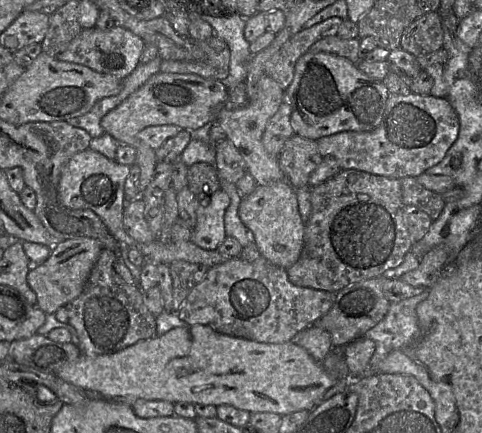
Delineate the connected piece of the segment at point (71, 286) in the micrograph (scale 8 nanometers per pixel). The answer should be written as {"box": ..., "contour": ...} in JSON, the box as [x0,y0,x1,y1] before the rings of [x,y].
{"box":[27,239,102,314],"contour":[[[71,239],[54,246],[45,262],[32,265],[27,279],[37,296],[37,307],[46,314],[55,314],[61,306],[77,298],[84,290],[102,249],[102,245],[95,239]]]}

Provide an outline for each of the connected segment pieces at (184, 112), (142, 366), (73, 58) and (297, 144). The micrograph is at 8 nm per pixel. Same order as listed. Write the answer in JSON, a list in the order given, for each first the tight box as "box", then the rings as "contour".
[{"box":[101,72,228,196],"contour":[[[159,72],[102,118],[101,127],[106,134],[120,145],[128,145],[136,150],[136,164],[140,169],[140,196],[153,178],[157,160],[155,151],[139,140],[138,133],[144,128],[158,125],[174,125],[192,132],[215,118],[217,122],[217,110],[227,100],[228,90],[220,80],[205,79],[193,74]]]},{"box":[57,325,336,417],"contour":[[[193,325],[187,327],[173,328],[163,335],[156,335],[152,338],[140,340],[137,343],[128,346],[120,351],[101,354],[98,356],[82,355],[77,361],[63,366],[57,373],[57,377],[71,383],[83,390],[97,391],[102,395],[102,400],[116,403],[124,403],[132,406],[138,400],[146,401],[168,401],[173,404],[184,402],[194,405],[211,405],[218,407],[221,405],[232,406],[239,410],[253,413],[274,413],[281,417],[292,414],[297,411],[312,411],[322,401],[326,391],[336,384],[333,379],[323,368],[322,364],[315,361],[312,356],[302,347],[294,344],[293,342],[286,342],[281,344],[260,343],[243,338],[232,337],[220,334],[208,326]]]},{"box":[57,26,146,80],"contour":[[[115,26],[109,30],[98,28],[82,29],[80,33],[69,43],[67,49],[57,58],[79,64],[91,70],[112,75],[120,80],[126,79],[139,65],[140,57],[144,52],[146,43],[133,32],[123,27]]]},{"box":[277,135,322,190],"contour":[[[297,135],[285,143],[277,157],[284,180],[295,190],[309,188],[310,176],[322,159],[316,141]]]}]

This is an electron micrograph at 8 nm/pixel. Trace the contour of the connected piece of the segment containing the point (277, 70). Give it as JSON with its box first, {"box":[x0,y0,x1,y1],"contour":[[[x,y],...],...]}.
{"box":[266,17,342,91],"contour":[[[331,17],[300,30],[266,62],[266,76],[272,78],[285,91],[293,80],[297,60],[309,52],[309,48],[318,40],[336,35],[342,21],[338,17]]]}

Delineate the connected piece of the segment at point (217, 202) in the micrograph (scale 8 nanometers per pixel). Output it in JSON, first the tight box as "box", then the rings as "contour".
{"box":[190,190,230,251],"contour":[[[222,190],[197,200],[196,224],[191,231],[190,241],[208,251],[215,251],[226,239],[224,215],[230,197]]]}

